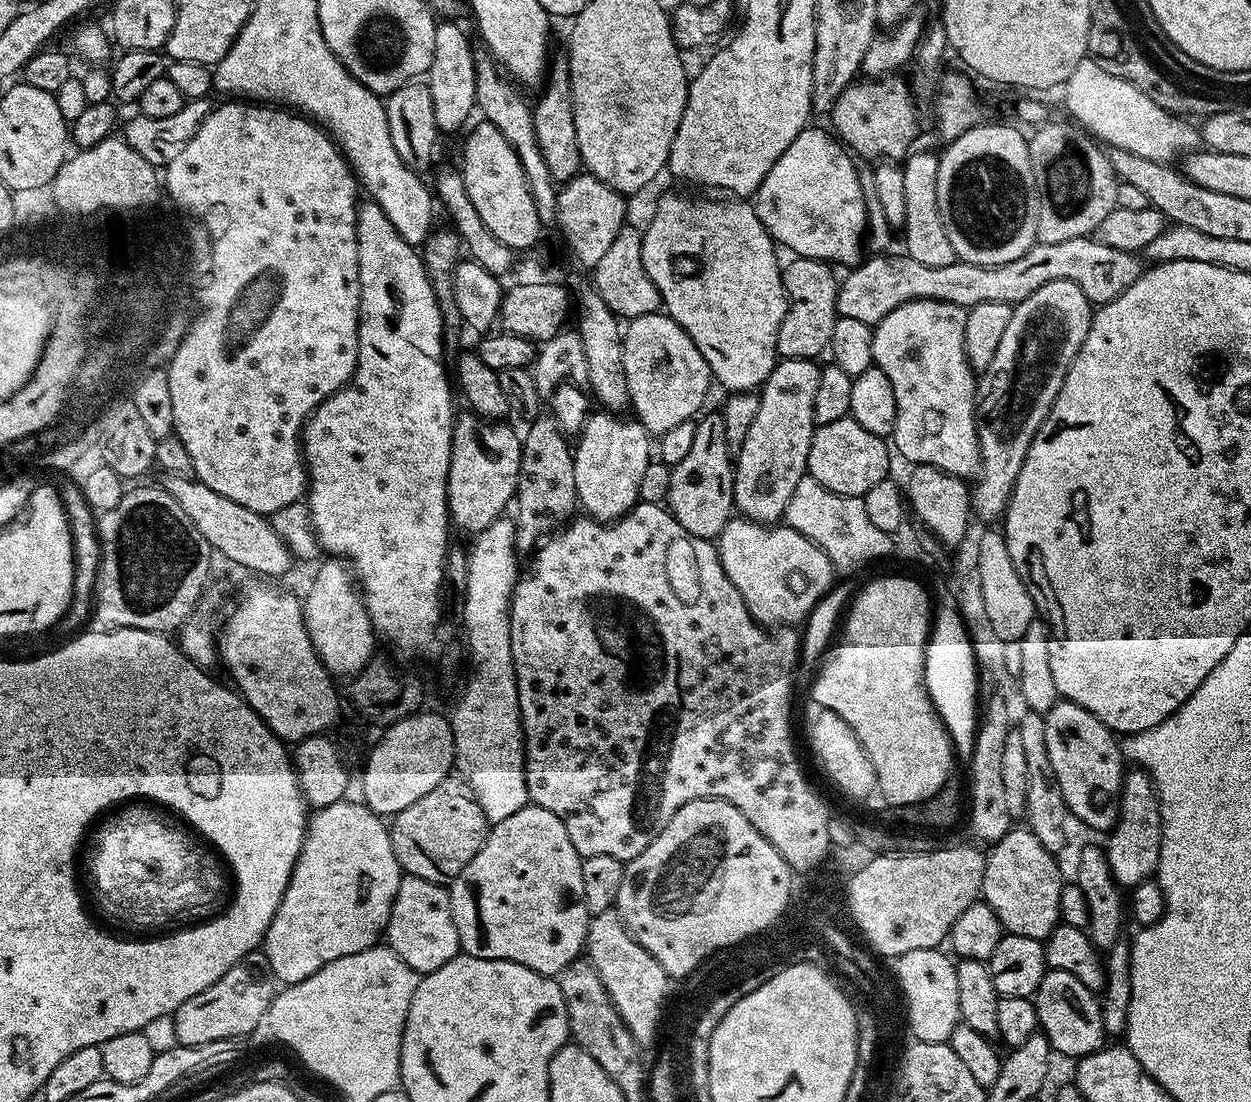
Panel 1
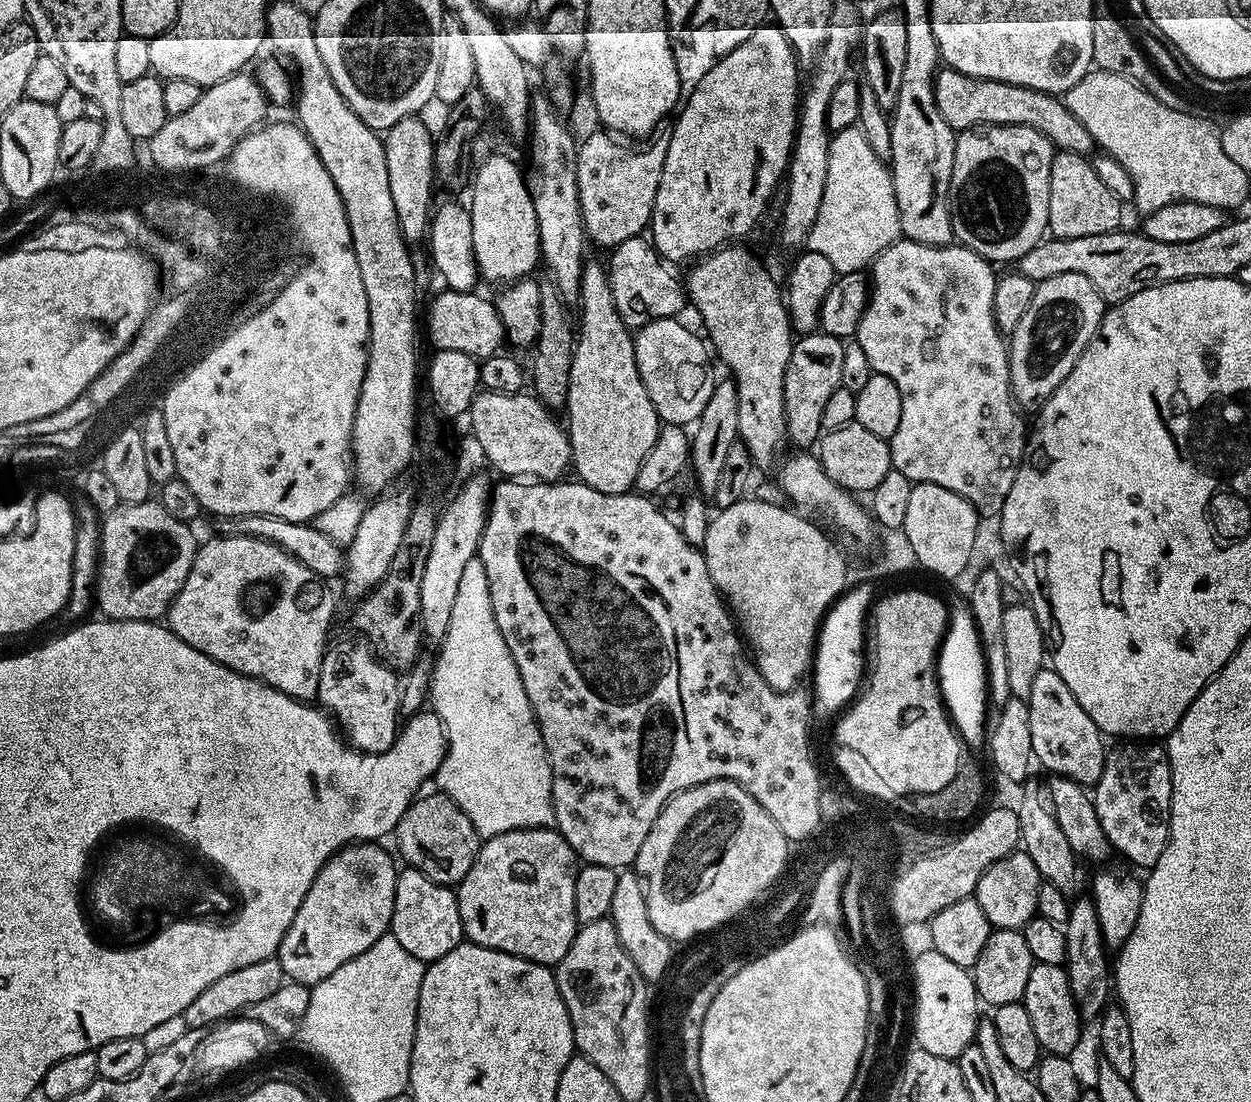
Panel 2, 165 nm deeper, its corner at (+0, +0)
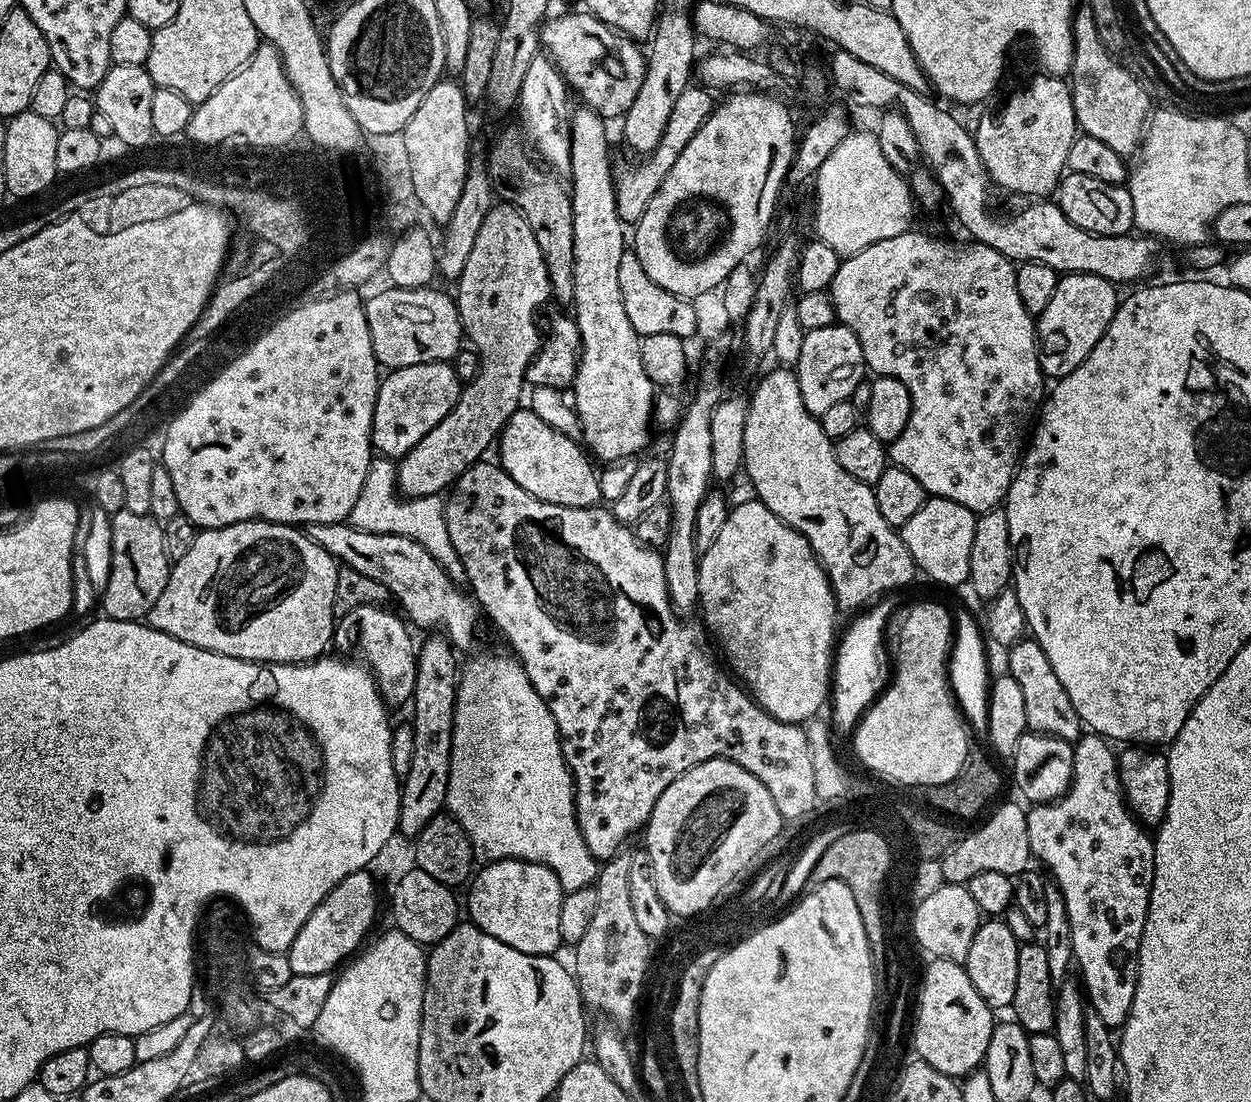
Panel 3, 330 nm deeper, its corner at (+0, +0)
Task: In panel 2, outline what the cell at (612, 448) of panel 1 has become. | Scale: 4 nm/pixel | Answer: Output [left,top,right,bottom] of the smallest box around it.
[565,265,662,493]

